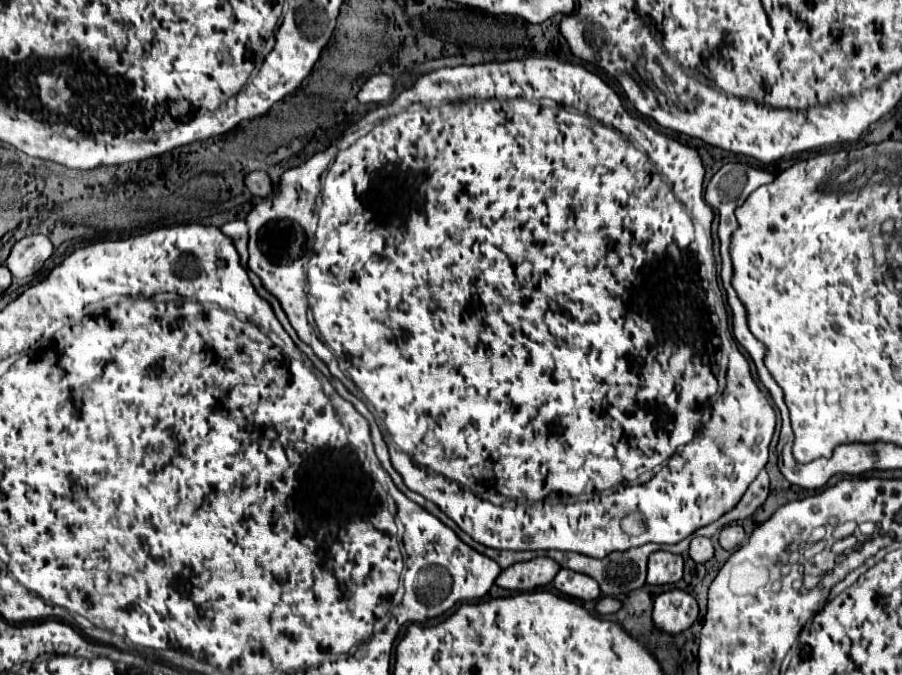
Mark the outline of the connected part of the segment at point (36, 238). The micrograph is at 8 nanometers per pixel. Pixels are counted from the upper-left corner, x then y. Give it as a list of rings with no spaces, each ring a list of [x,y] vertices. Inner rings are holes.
[[[31,235],[15,243],[7,259],[7,267],[13,277],[23,279],[37,273],[37,269],[43,267],[43,263],[51,257],[51,253],[53,243],[49,241],[47,235]]]

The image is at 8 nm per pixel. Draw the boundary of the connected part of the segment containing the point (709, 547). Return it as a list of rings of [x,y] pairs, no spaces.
[[[695,537],[689,547],[689,555],[695,563],[707,563],[713,557],[713,543],[709,537]]]

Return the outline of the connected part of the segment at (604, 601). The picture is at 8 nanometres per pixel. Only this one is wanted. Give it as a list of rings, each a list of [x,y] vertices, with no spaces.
[[[601,597],[597,601],[597,611],[603,613],[603,615],[611,615],[611,613],[617,613],[621,609],[621,601],[613,599],[613,597]]]

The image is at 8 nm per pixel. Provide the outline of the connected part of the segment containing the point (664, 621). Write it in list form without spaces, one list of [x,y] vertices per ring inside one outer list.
[[[671,589],[655,599],[653,621],[665,633],[681,633],[689,629],[699,617],[697,599],[685,589]]]

